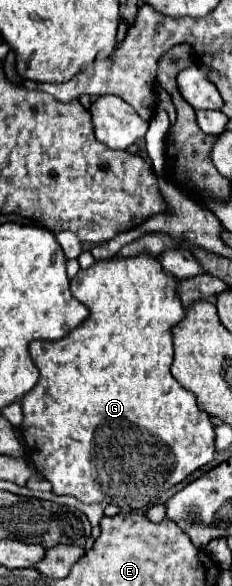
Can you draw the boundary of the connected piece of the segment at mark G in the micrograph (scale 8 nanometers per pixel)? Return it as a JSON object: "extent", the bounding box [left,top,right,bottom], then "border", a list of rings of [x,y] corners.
{"extent":[22,254,216,510],"border":[[[138,254],[138,256],[130,256],[130,258],[120,258],[114,256],[110,260],[100,260],[94,262],[90,268],[80,270],[72,280],[70,280],[70,292],[72,296],[82,302],[88,310],[90,316],[84,324],[80,324],[78,328],[74,328],[68,336],[54,340],[54,342],[44,342],[44,340],[36,340],[30,344],[30,356],[34,360],[34,364],[40,370],[40,378],[38,384],[22,398],[22,410],[24,410],[24,424],[22,424],[22,436],[30,454],[30,460],[34,462],[36,470],[52,484],[52,492],[54,494],[68,494],[78,498],[80,502],[92,504],[92,502],[108,502],[108,504],[116,504],[120,508],[130,508],[130,510],[142,510],[148,508],[162,492],[166,492],[168,488],[180,484],[182,480],[186,480],[194,470],[202,468],[204,464],[214,460],[216,448],[214,448],[214,426],[210,422],[210,416],[206,412],[202,412],[196,404],[196,398],[182,388],[174,376],[170,374],[170,364],[172,364],[172,328],[176,324],[180,324],[180,320],[186,316],[186,308],[180,302],[178,296],[178,280],[176,276],[168,274],[162,266],[158,258],[152,258],[148,254]]]}

